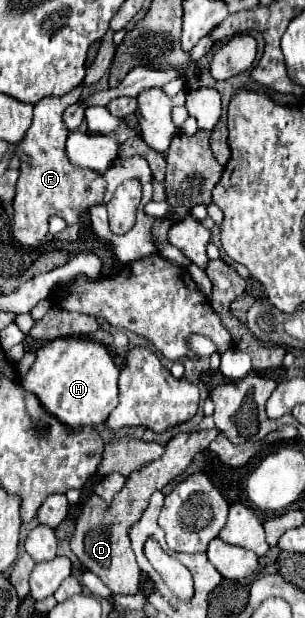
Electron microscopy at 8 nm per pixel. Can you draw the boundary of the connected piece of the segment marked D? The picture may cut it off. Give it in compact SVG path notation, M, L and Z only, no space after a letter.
M218 429L198 431L198 433L180 433L180 435L172 437L160 459L138 467L136 471L132 471L126 477L124 489L120 491L120 495L116 495L112 499L110 505L106 501L96 501L96 495L92 495L86 501L86 505L84 505L84 509L82 509L78 521L76 521L76 531L70 539L70 549L80 559L82 567L96 573L112 593L120 593L120 595L138 593L140 567L138 567L134 553L130 549L128 531L146 511L150 495L154 491L160 491L172 479L176 479L192 463L194 455L204 451L216 435L218 435Z

